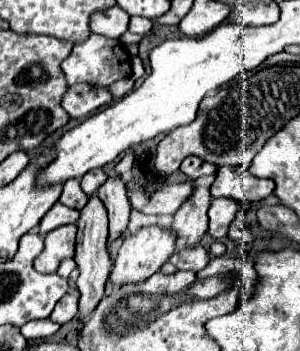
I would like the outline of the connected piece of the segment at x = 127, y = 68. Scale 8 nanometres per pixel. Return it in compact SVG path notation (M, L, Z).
M93 34L89 36L83 44L75 44L71 54L65 58L61 64L67 84L89 84L89 86L99 86L99 88L109 88L113 82L129 78L131 76L131 54L125 50L125 46L119 40L111 40L107 36Z

